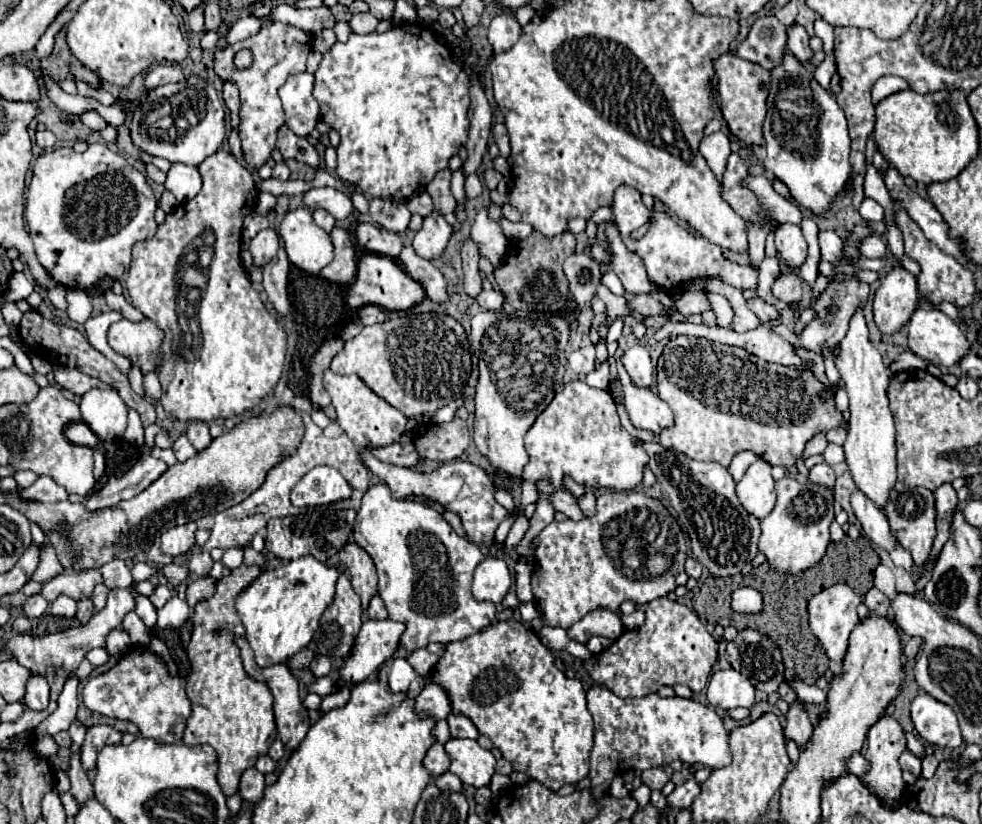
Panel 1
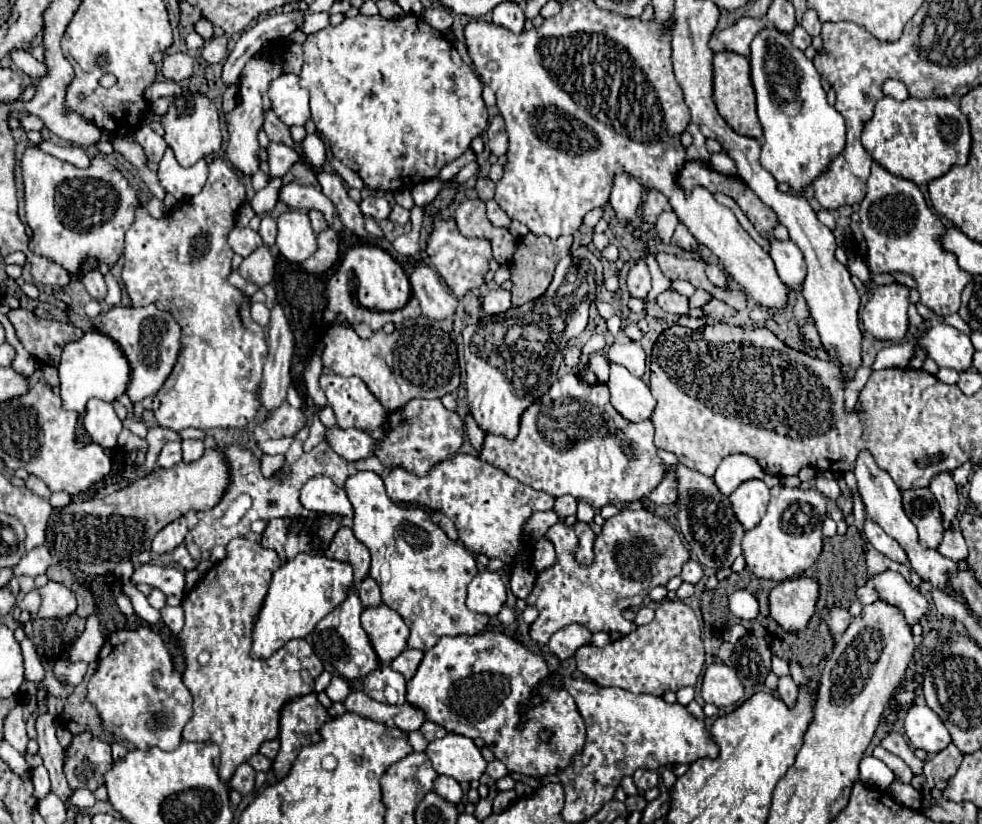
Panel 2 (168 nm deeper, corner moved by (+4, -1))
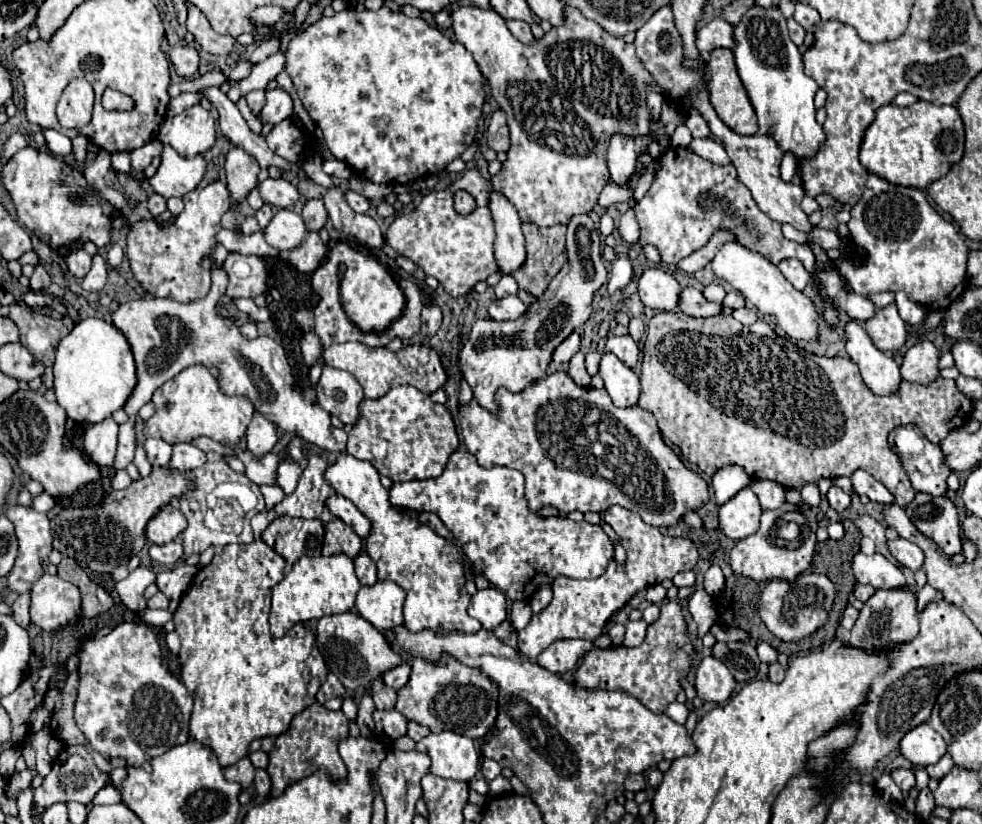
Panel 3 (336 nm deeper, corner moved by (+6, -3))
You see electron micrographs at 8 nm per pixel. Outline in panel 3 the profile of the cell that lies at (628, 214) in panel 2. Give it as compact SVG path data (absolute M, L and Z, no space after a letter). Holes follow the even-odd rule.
M613 136L607 150L607 166L611 182L625 186L635 174L635 164L637 164L635 142L629 136Z

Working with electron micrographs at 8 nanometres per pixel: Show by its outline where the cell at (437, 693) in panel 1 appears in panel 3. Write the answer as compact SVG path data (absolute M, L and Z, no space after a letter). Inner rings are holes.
M373 710L373 722L377 734L389 744L407 732L407 718L397 710Z

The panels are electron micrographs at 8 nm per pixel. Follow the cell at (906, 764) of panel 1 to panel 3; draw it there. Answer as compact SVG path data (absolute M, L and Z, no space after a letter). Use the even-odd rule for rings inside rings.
M895 768L891 770L891 778L893 782L903 790L903 794L907 794L913 786L915 786L915 776L913 770L905 770L905 768Z

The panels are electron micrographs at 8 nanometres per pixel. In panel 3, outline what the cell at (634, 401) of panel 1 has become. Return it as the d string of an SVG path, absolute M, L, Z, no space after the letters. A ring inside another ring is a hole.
M603 354L599 376L603 378L605 390L609 392L615 406L619 408L637 406L639 394L641 394L639 376L631 368L627 368L617 356Z

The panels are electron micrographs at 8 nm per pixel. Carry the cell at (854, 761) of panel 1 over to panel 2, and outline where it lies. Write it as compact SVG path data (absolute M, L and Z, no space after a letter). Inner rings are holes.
M865 756L859 768L861 768L861 782L865 782L865 786L869 788L885 790L895 780L895 774L891 772L891 768L887 768L881 760L873 756Z

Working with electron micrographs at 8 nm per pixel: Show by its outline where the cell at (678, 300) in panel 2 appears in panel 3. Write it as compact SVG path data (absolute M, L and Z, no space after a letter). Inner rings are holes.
M683 288L679 294L679 310L687 316L715 316L721 312L721 304L707 302L703 294L695 288Z

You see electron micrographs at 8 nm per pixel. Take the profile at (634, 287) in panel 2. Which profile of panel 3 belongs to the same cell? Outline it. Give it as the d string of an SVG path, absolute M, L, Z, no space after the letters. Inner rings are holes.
M649 268L639 278L637 288L639 288L639 298L647 308L661 310L661 312L677 310L679 284L671 274L659 268Z

